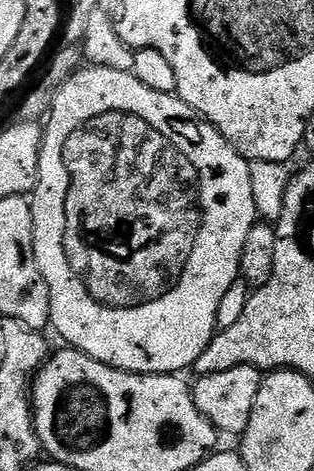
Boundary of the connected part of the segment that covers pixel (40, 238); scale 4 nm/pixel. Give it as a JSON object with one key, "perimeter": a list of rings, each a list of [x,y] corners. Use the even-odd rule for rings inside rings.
{"perimeter":[[[84,65],[75,71],[75,74],[66,84],[57,92],[53,100],[49,117],[45,122],[43,131],[43,147],[39,153],[39,182],[34,188],[29,198],[31,211],[33,212],[33,248],[35,249],[35,259],[41,268],[41,276],[49,288],[49,300],[51,301],[51,321],[50,325],[55,326],[55,330],[64,338],[68,347],[85,352],[93,356],[93,360],[101,360],[101,364],[112,366],[118,370],[124,370],[130,374],[174,374],[178,375],[179,370],[190,371],[195,365],[197,356],[205,352],[207,345],[211,343],[212,338],[217,333],[219,322],[219,309],[223,306],[223,301],[227,298],[227,293],[231,290],[234,282],[240,281],[239,265],[241,264],[241,247],[245,244],[245,236],[249,236],[249,228],[253,228],[257,221],[255,205],[253,204],[253,187],[249,184],[249,163],[228,144],[214,126],[210,126],[189,104],[182,102],[175,94],[166,94],[165,92],[153,92],[153,88],[145,88],[137,76],[131,72],[117,72],[113,68],[101,68],[100,66]]]}

